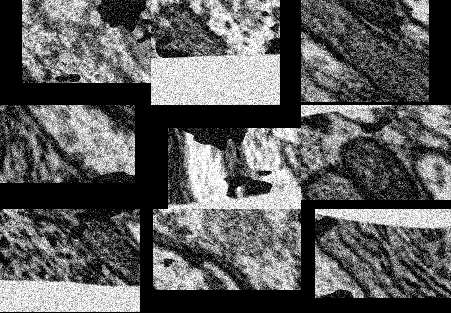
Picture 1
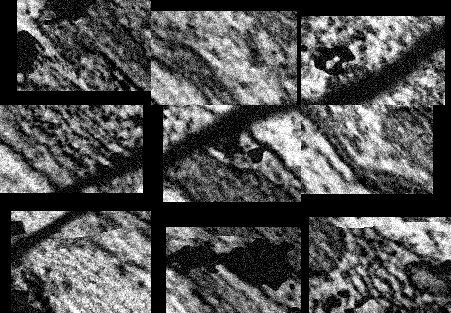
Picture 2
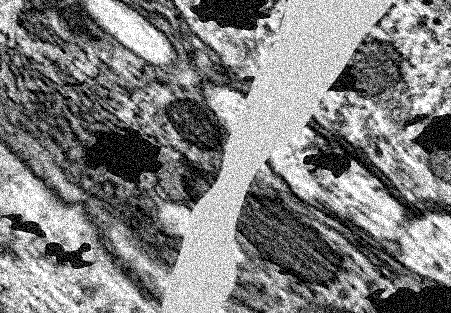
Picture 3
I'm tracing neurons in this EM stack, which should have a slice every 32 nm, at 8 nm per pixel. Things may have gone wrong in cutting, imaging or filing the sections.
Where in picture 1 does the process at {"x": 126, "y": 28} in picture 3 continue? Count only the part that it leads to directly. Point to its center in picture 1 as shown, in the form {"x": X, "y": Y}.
{"x": 206, "y": 171}

